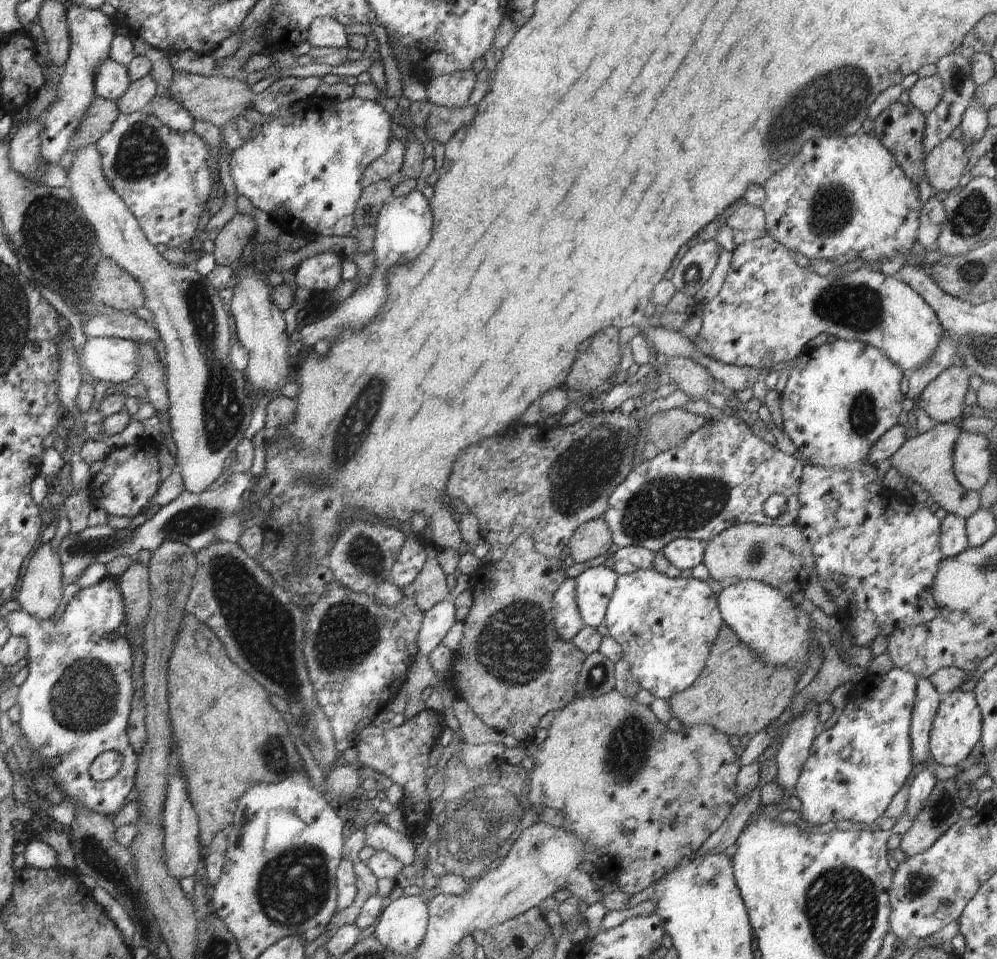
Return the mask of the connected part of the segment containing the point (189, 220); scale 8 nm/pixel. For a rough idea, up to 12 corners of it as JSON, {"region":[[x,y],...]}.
{"region":[[120,113],[95,145],[154,246],[180,247],[218,178],[207,143]]}

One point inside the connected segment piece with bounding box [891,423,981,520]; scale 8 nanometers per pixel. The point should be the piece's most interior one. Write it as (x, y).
(927, 459)

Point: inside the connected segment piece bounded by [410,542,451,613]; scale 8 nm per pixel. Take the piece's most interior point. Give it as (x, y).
(430, 587)

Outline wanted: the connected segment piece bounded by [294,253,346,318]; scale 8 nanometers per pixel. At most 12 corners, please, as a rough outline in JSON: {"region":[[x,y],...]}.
{"region":[[320,253],[296,265],[295,287],[310,290],[307,307],[321,306],[343,280],[346,258]]}

